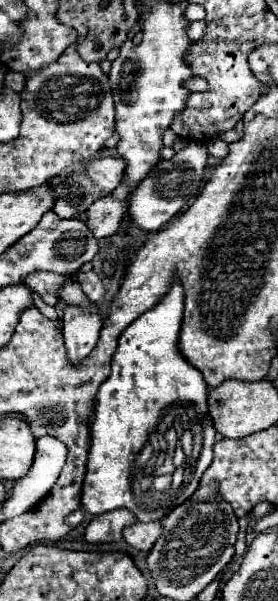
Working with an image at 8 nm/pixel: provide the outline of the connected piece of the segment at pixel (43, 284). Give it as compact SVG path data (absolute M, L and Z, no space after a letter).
M31 274L31 278L27 278L25 284L31 286L31 290L37 290L41 294L51 292L51 294L57 296L63 282L65 282L65 278L59 276L59 274Z

